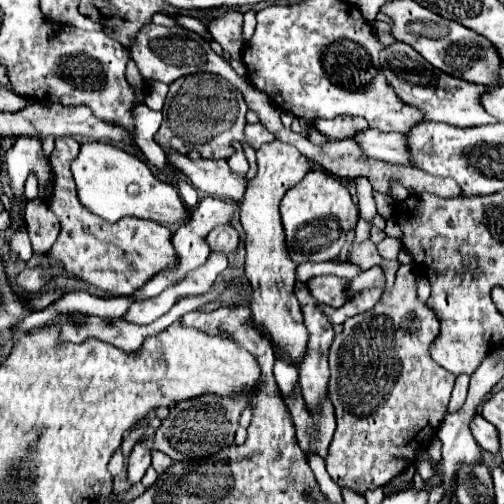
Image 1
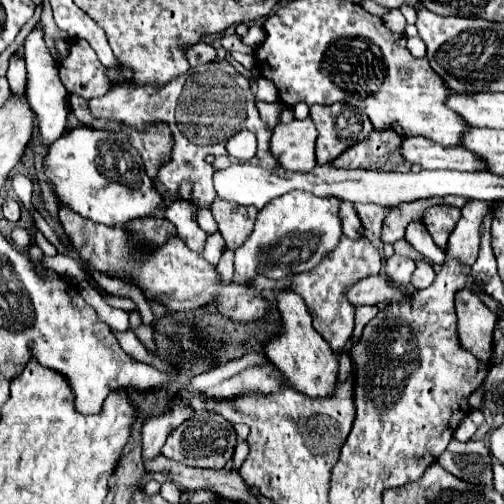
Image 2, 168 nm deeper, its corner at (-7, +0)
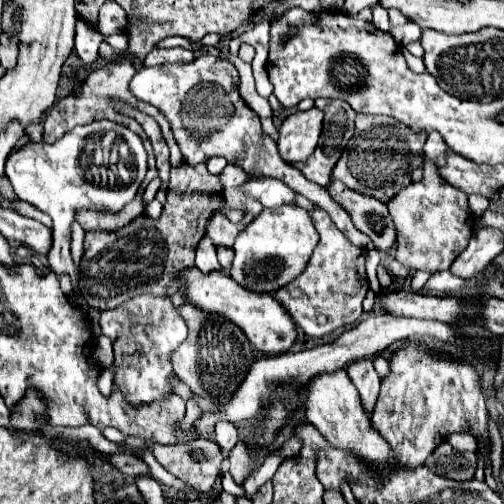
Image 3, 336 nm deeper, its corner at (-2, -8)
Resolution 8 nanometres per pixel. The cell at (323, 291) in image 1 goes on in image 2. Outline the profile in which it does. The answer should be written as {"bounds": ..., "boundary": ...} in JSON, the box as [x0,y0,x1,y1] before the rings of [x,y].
{"bounds":[345,276,405,306],"boundary":[[[367,276],[355,282],[351,288],[347,288],[345,296],[347,300],[351,300],[353,306],[359,306],[359,304],[379,304],[379,302],[389,304],[401,300],[405,294],[391,282],[387,282],[385,276]]]}

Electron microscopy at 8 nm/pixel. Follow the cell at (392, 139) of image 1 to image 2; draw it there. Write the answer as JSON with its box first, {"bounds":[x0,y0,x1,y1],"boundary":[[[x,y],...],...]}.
{"bounds":[401,136,483,172],"boundary":[[[405,136],[401,142],[401,156],[403,156],[403,160],[407,160],[411,164],[419,164],[423,170],[467,170],[467,172],[471,172],[471,170],[483,168],[483,164],[479,164],[479,160],[475,160],[475,156],[471,156],[471,152],[467,152],[459,146],[441,146],[423,136]]]}

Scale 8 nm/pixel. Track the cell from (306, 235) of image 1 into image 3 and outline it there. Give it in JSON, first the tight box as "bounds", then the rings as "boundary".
{"bounds":[228,204,318,294],"boundary":[[[296,204],[264,208],[262,214],[238,234],[232,246],[234,260],[228,270],[228,276],[246,290],[274,294],[278,288],[294,280],[298,272],[302,272],[316,244],[318,244],[318,232],[310,220],[308,210]]]}

